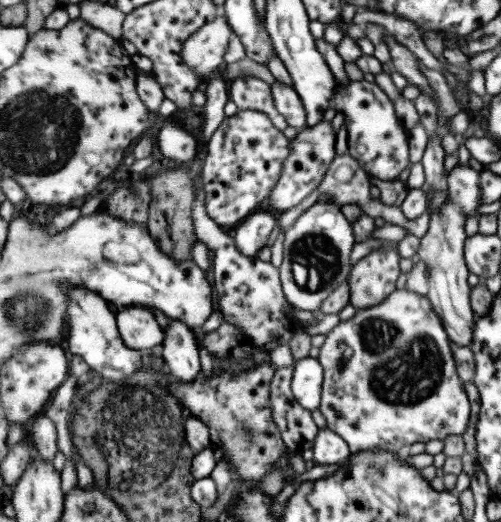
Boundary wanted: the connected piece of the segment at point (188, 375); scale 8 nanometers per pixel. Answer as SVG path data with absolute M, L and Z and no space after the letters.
M175 319L166 333L166 341L161 348L169 369L185 383L195 381L202 373L202 353L194 327Z

